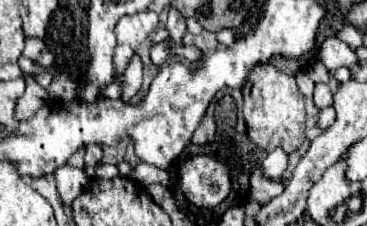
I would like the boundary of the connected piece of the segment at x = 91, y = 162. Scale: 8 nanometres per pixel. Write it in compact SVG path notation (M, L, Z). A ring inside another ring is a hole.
M98 144L86 146L86 168L96 168L102 160L102 148Z

